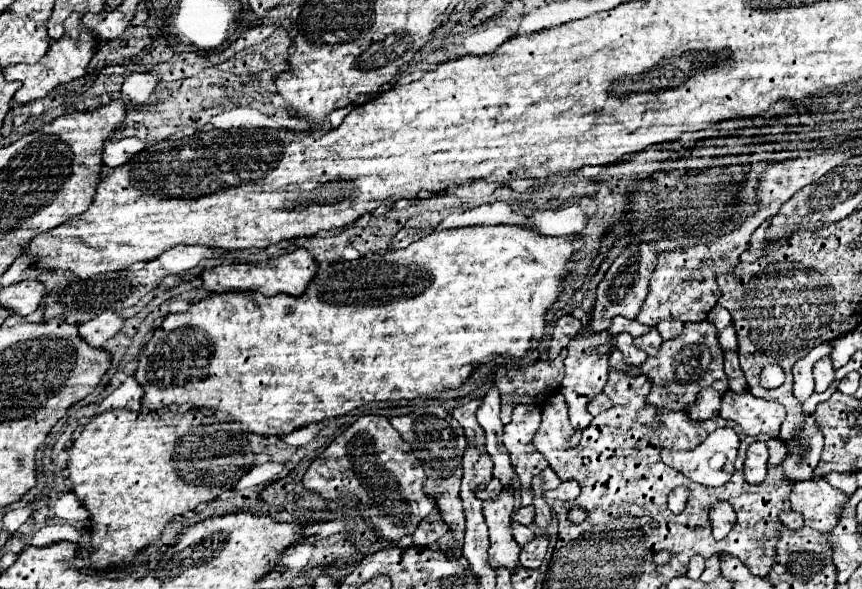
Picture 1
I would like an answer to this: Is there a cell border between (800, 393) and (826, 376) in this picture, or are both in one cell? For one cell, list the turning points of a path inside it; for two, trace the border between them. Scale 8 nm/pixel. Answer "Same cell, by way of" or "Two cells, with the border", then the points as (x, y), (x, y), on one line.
Two cells, with the border (815, 392), (813, 366), (820, 359), (830, 356)

